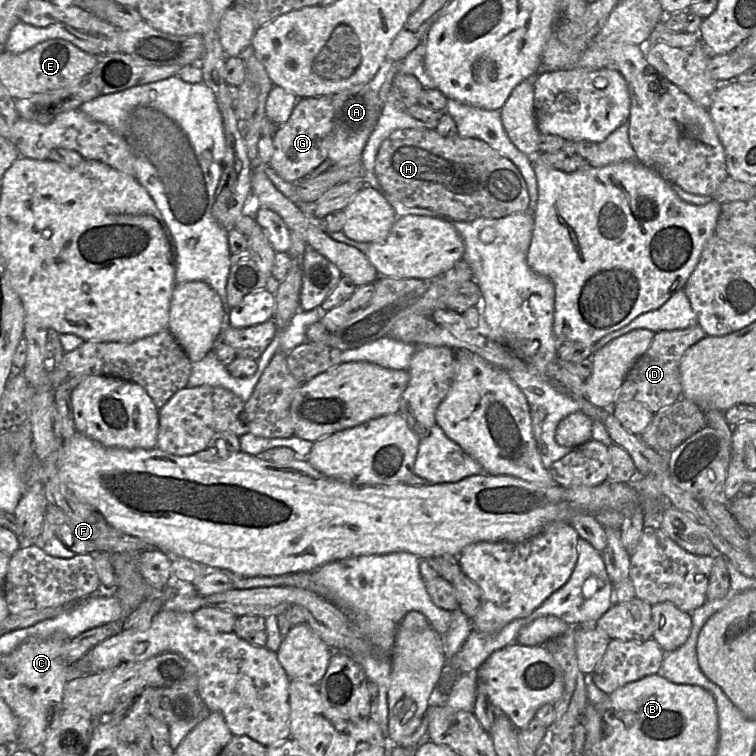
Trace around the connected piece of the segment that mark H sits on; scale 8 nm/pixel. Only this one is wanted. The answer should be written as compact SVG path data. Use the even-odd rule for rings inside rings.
M399 129L381 143L374 172L383 189L403 204L431 209L440 215L437 217L449 221L502 218L530 209L527 184L519 169L511 160L476 138L443 137L435 129Z

